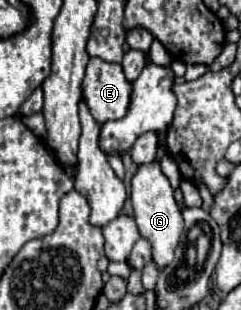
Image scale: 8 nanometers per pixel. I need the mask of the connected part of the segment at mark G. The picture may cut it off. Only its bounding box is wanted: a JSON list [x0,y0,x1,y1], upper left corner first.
[130,162,184,270]

